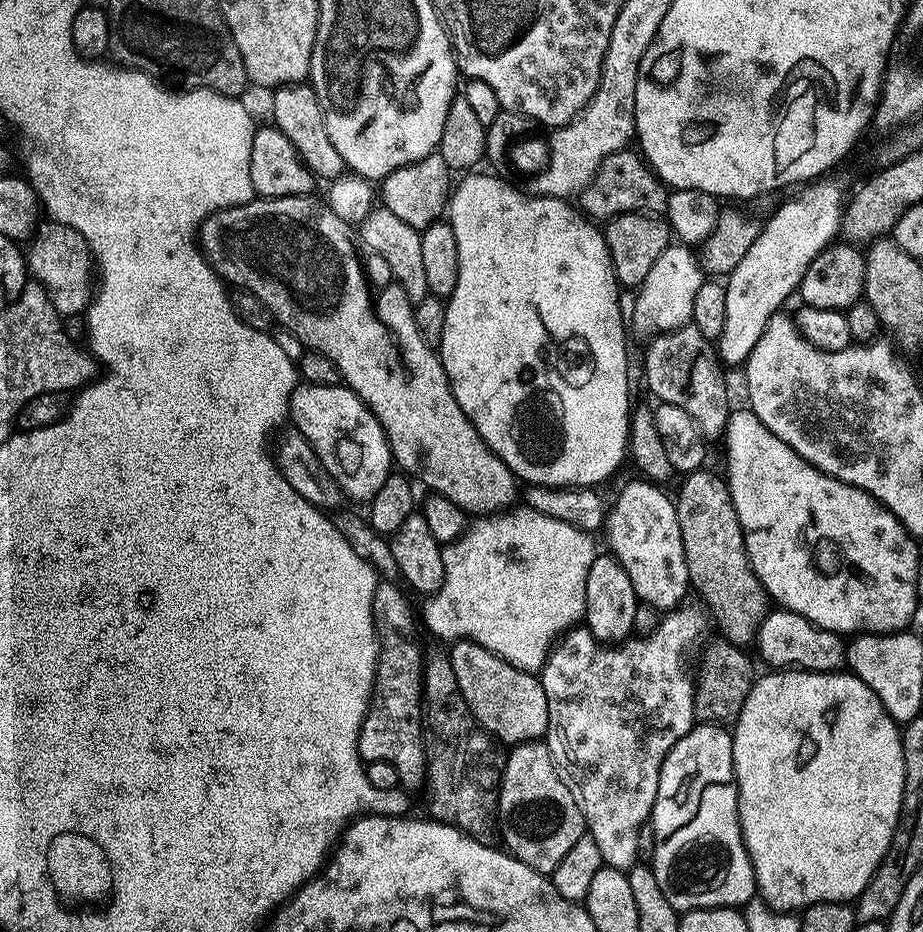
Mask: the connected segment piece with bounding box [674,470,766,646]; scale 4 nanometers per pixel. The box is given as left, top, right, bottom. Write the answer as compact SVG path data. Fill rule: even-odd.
M697 470L687 473L680 484L680 497L675 497L676 513L678 514L678 530L682 530L682 546L686 554L688 579L691 587L700 587L704 595L703 601L708 610L724 631L723 639L729 644L748 646L756 639L756 632L760 629L761 622L766 615L764 600L766 593L759 578L748 561L746 546L744 545L744 531L732 509L732 496L728 492L728 482L723 475L715 476L709 470Z

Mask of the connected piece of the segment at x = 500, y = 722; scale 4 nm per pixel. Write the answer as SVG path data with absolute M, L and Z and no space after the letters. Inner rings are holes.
M457 640L447 649L458 678L458 690L466 698L466 706L474 718L501 745L515 746L541 739L548 731L546 690L542 690L539 675L510 666L498 654L472 640Z

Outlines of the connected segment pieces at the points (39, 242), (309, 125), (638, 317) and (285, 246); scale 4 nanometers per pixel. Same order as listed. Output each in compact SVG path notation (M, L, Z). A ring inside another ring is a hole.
M51 218L45 219L37 224L36 231L30 237L30 243L26 248L26 268L31 279L44 289L44 293L50 298L54 310L60 313L61 317L76 316L85 311L90 303L90 284L88 288L88 278L92 275L92 265L94 257L88 250L88 244L69 224L59 224Z
M311 83L281 84L271 93L271 123L300 151L304 165L312 171L312 175L324 182L331 182L345 171L346 165L342 154L334 142L330 142L330 133L326 130L326 118L322 114L322 106L318 102L318 94ZM273 95L273 96L272 96ZM324 179L324 180L323 180Z
M679 242L669 243L668 248L662 250L658 262L654 262L650 274L646 274L646 282L642 282L635 289L636 301L632 304L632 316L630 312L631 327L633 324L644 338L684 327L692 319L694 298L704 285L705 279L697 253Z
M309 194L306 196L253 198L246 204L239 204L237 208L225 208L217 212L215 216L209 216L202 225L202 247L209 264L229 285L237 284L238 287L244 288L240 290L247 290L262 302L266 302L273 317L279 323L281 320L284 323L283 327L300 339L305 349L326 354L326 358L330 358L330 362L339 366L343 383L371 408L372 413L383 426L388 445L392 447L392 459L395 467L401 473L407 474L413 481L419 482L421 480L426 487L432 488L428 490L431 490L435 495L450 498L450 502L454 502L454 506L464 509L465 512L476 518L488 518L493 514L500 514L511 509L512 503L516 500L516 487L518 487L515 474L489 450L486 442L478 434L476 427L470 422L470 418L466 418L462 406L458 406L452 392L444 392L444 388L440 388L440 392L416 392L416 388L412 388L412 384L408 384L408 380L404 380L404 368L400 368L400 360L396 360L395 340L384 336L384 328L380 328L380 322L375 318L368 318L368 296L364 296L364 282L360 280L360 272L365 265L360 260L359 254L356 253L357 241L354 239L353 229L342 218L338 218L338 214L332 212L328 203L323 199L315 200L314 197L315 195ZM344 316L358 316L360 320L356 320L344 328Z

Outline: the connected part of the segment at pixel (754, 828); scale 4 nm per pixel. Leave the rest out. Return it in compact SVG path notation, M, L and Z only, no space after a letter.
M772 670L767 674L769 676L764 676L761 680L759 677L759 679L753 683L750 694L746 698L746 702L740 711L740 716L734 721L734 727L731 729L736 786L740 789L740 829L744 835L744 844L748 848L748 856L752 859L752 869L756 875L756 887L759 895L763 898L765 903L781 911L803 910L811 906L811 904L821 904L822 902L838 902L839 904L843 904L845 902L855 901L862 894L862 890L866 890L870 878L878 870L878 866L882 862L882 858L894 838L896 824L900 820L900 807L902 806L902 798L904 797L904 751L902 750L901 725L888 713L886 706L882 706L878 694L874 694L874 690L870 690L870 686L866 686L866 682L862 682L857 676L853 676L852 673L847 670L837 670L834 672Z

